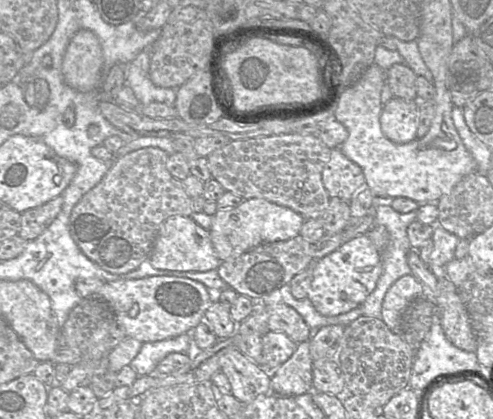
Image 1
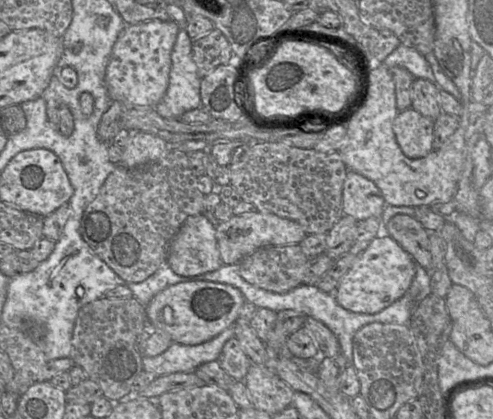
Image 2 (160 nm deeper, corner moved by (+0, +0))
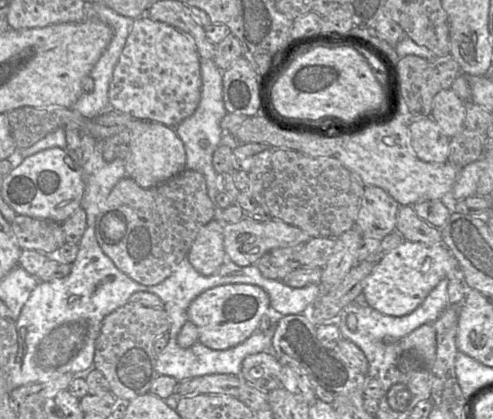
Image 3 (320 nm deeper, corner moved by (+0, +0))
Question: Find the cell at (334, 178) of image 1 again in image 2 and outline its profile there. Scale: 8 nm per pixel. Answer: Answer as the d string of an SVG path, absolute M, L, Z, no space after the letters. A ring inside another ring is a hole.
M348 170L342 190L344 215L357 221L369 217L380 218L386 202L379 188L368 178Z

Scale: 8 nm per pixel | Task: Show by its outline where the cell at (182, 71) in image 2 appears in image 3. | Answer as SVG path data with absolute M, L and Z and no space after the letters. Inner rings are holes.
M200 59L200 68L202 88L199 105L190 117L183 120L174 129L184 144L186 168L197 171L203 175L206 181L208 195L215 209L215 207L217 207L216 197L219 193L216 187L216 178L218 174L212 165L212 157L215 150L221 145L223 130L220 126L220 122L227 114L222 94L223 71L217 68L213 60L207 59Z

